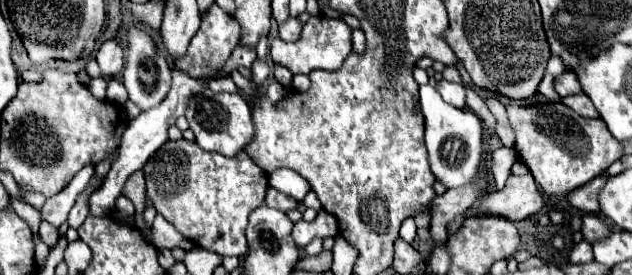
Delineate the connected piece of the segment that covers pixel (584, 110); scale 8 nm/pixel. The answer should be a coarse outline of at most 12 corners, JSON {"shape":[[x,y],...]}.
{"shape":[[585,93],[563,97],[569,109],[589,119],[599,117]]}

